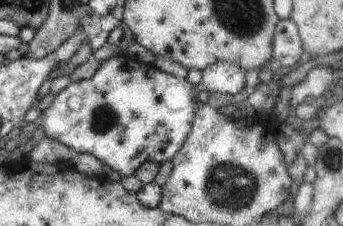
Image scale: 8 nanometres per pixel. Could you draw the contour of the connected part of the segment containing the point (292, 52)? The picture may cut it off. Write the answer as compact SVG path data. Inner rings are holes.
M281 18L274 29L272 59L276 66L290 66L304 55L298 27L290 18Z

